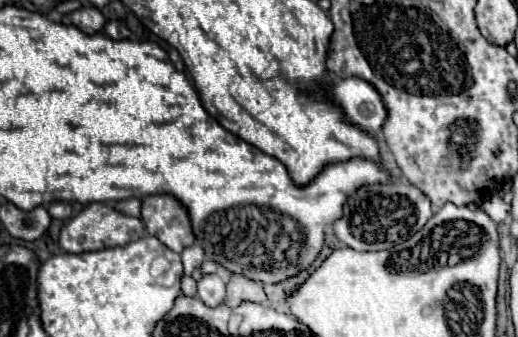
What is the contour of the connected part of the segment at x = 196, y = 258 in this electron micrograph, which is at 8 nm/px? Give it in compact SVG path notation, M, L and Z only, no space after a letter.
M194 243L182 251L182 263L184 263L184 275L192 275L194 269L200 267L204 261L204 251L200 251L200 245Z

